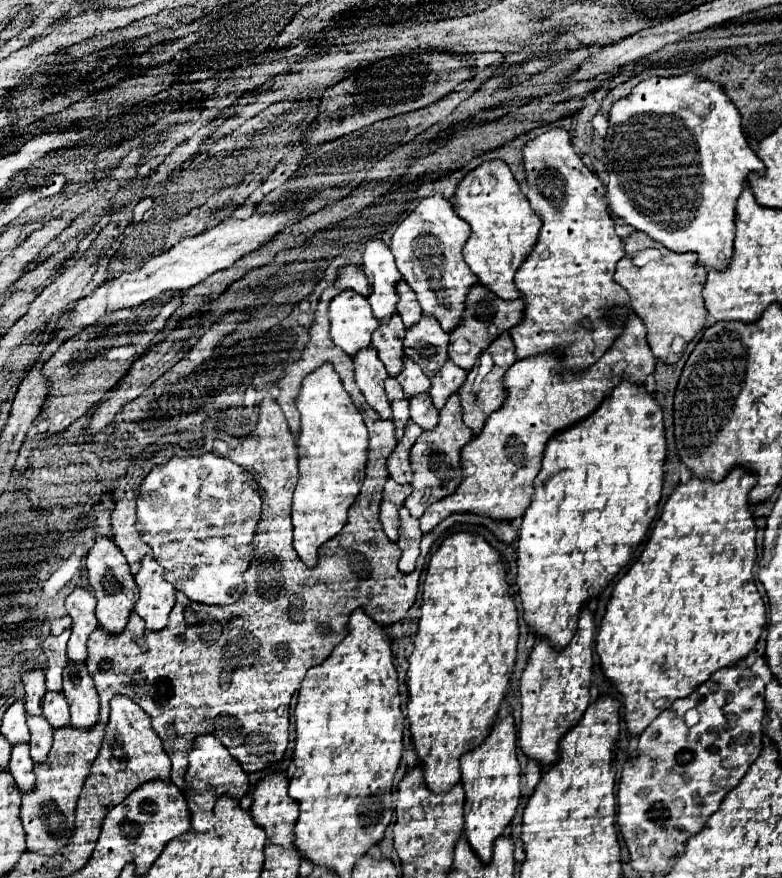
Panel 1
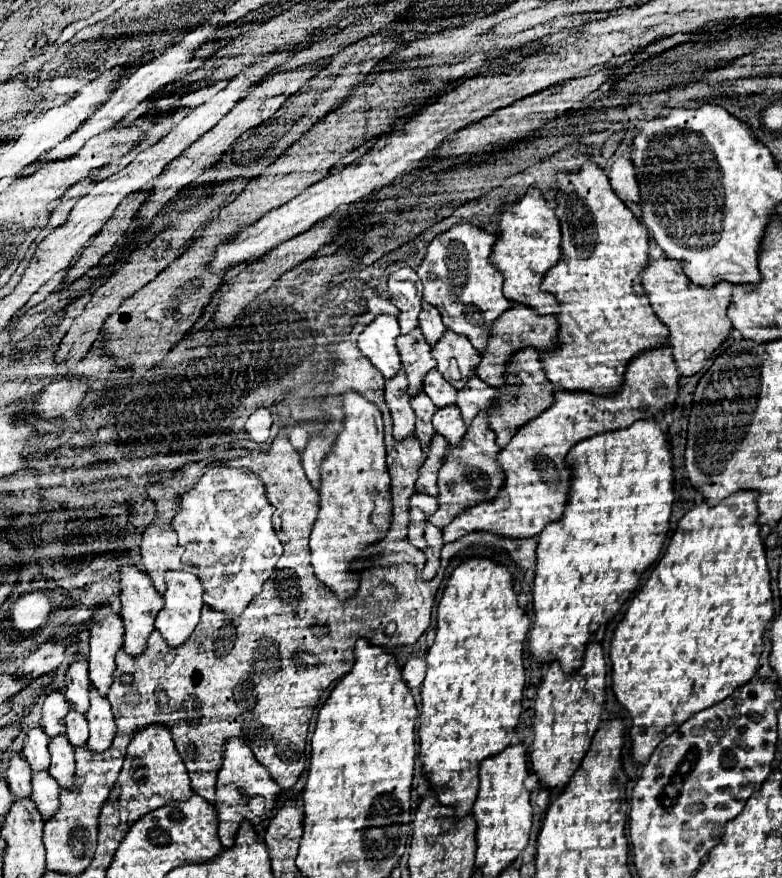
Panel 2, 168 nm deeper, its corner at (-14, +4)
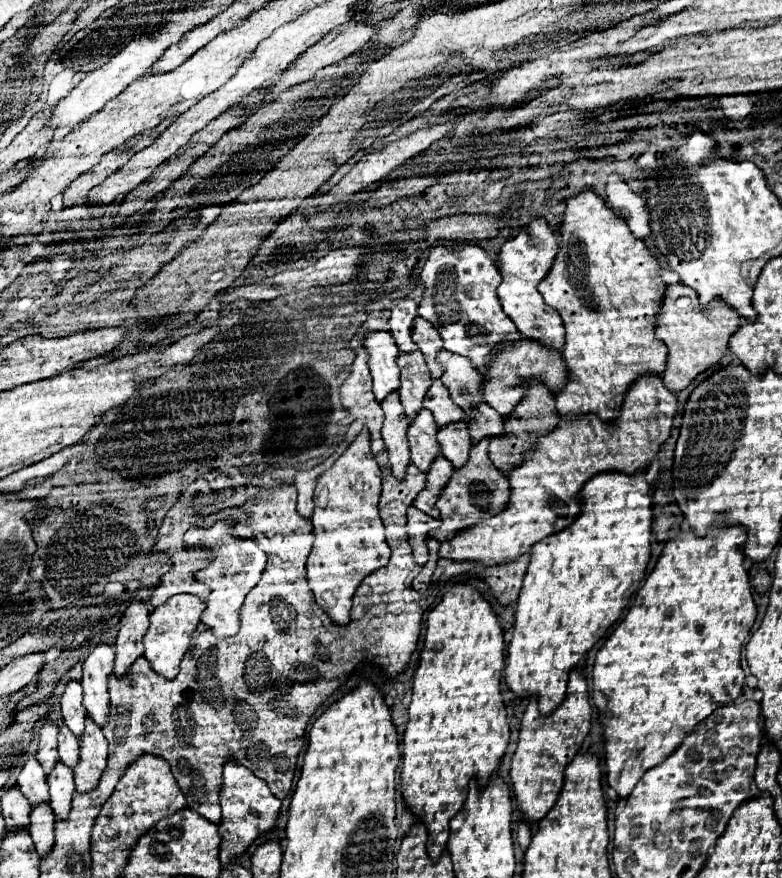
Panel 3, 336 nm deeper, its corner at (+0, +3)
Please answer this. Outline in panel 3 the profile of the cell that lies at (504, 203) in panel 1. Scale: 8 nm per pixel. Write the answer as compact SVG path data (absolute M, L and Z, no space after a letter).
M546 219L532 221L526 231L522 229L514 239L506 241L498 255L498 267L502 275L502 283L498 287L498 297L502 301L504 313L516 323L522 337L538 341L546 347L556 347L556 351L562 351L564 347L564 325L560 315L544 303L542 295L538 293L538 283L548 275L552 261L558 253L558 241Z

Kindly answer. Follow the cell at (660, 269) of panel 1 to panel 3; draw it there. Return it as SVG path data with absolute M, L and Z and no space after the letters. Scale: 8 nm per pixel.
M680 285L668 287L668 297L662 303L662 313L656 317L658 321L656 337L668 347L668 365L662 375L662 381L672 393L678 393L686 389L700 373L720 363L720 359L728 351L728 341L732 333L736 333L736 329L740 327L740 315L732 307L724 305L724 301L720 299L714 299L702 309L696 309L696 307L676 309L674 293L672 293L674 287L680 287Z

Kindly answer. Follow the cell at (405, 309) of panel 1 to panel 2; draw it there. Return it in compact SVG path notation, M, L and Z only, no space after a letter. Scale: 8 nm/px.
M422 302L422 312L418 320L420 320L420 330L424 338L428 340L430 346L434 346L440 340L440 336L446 332L446 326L440 320L440 312L436 308L430 308L430 304Z

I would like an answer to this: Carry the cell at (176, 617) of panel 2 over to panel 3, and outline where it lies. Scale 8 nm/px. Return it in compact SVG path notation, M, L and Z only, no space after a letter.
M174 595L172 599L168 599L166 605L158 607L154 613L150 613L150 627L144 637L144 647L146 647L144 657L148 659L150 667L164 679L174 679L178 675L180 661L190 649L190 635L198 627L202 611L204 611L204 603L198 597Z

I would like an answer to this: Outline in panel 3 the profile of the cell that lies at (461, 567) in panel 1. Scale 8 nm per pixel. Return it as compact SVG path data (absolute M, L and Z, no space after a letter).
M454 585L428 615L424 649L420 665L414 675L412 703L408 709L408 723L404 731L402 767L400 767L400 791L406 807L428 829L426 851L432 861L438 861L446 849L450 835L450 819L464 807L468 783L476 779L480 785L488 785L488 779L496 773L506 747L510 743L510 729L506 719L506 707L500 693L504 669L504 631L498 617L492 613L490 603L472 585Z

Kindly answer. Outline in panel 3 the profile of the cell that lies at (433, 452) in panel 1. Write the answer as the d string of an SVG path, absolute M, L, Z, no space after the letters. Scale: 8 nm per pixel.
M488 439L480 441L478 445L472 447L470 459L464 467L456 469L448 485L444 487L436 507L440 509L442 517L442 527L436 533L436 541L448 541L452 533L460 533L460 529L468 529L470 525L478 525L480 521L494 517L496 513L504 511L504 505L508 505L510 497L510 485L508 477L502 475L490 461L488 457Z

